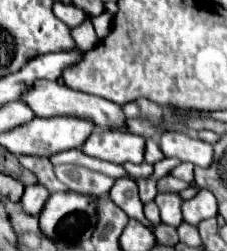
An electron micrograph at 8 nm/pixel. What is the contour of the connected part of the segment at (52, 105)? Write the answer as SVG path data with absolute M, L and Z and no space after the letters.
M35 80L31 88L27 88L21 94L21 102L25 102L35 116L43 116L43 118L51 118L51 116L77 116L77 118L89 118L95 122L95 126L99 128L121 128L125 124L125 114L121 110L119 104L113 104L105 98L99 96L91 96L85 92L77 92L73 88L67 88L61 82L49 82L49 80Z

